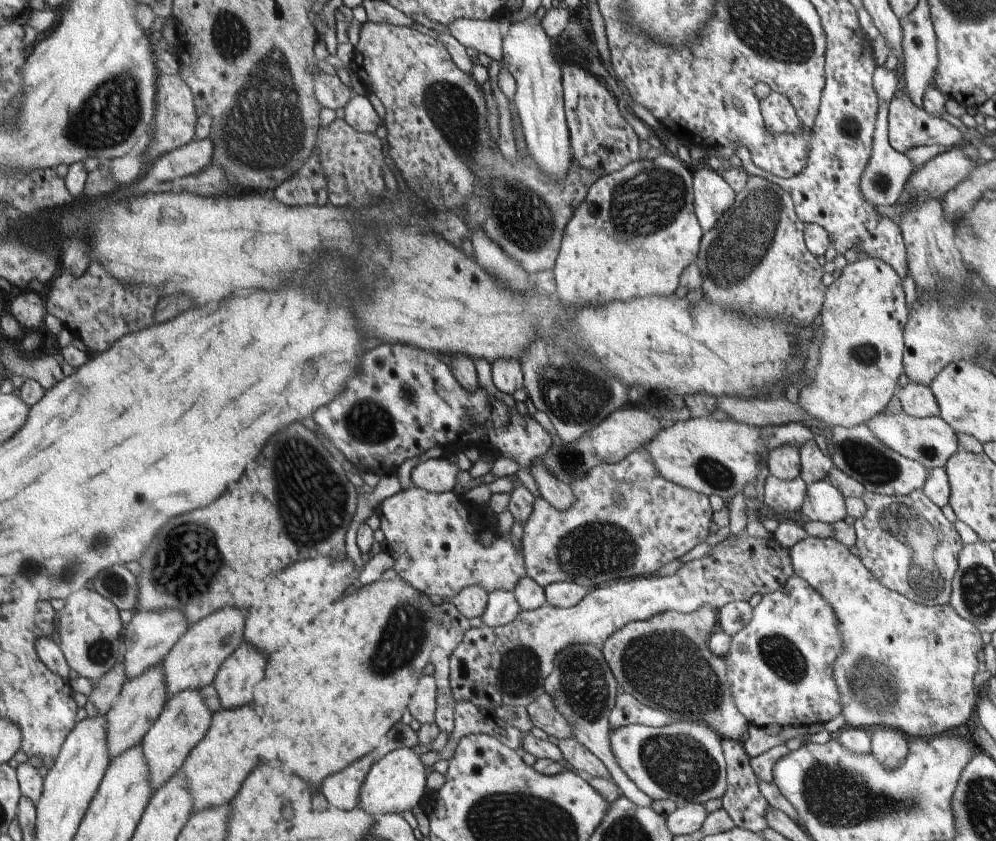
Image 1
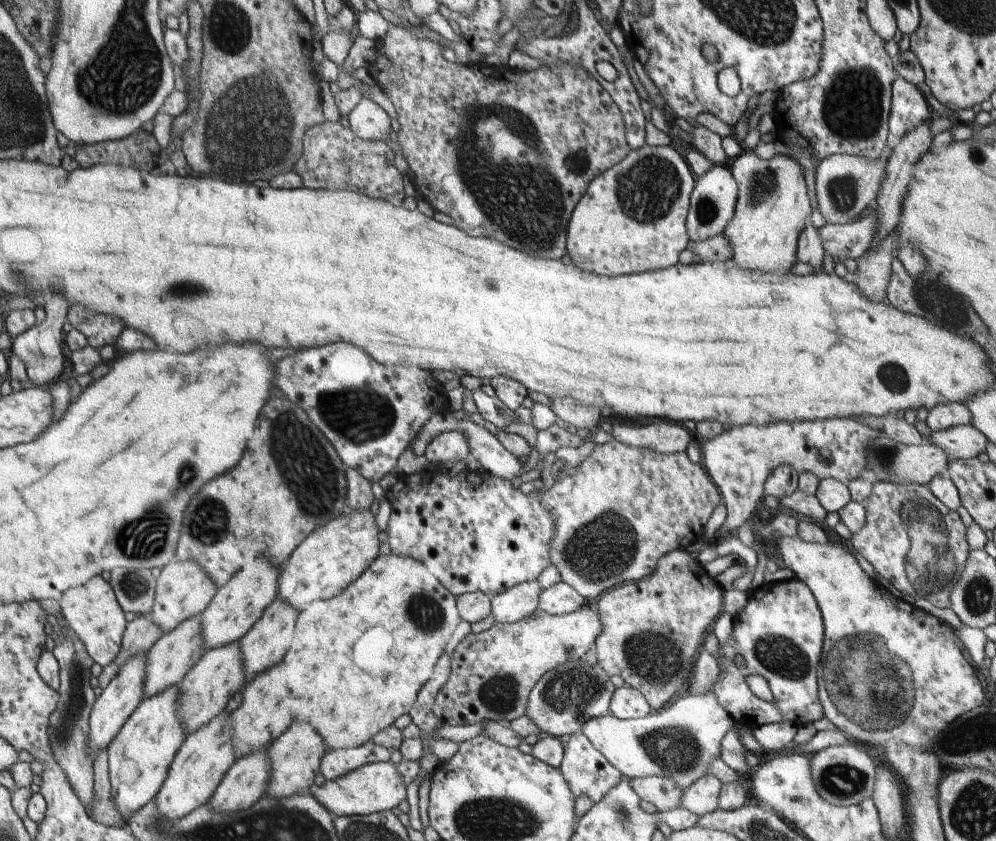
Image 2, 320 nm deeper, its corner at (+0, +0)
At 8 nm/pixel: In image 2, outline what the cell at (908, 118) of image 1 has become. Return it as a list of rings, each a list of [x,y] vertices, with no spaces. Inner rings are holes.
[[[904,77],[893,82],[889,131],[902,138],[909,130],[931,120],[934,113],[920,88]]]

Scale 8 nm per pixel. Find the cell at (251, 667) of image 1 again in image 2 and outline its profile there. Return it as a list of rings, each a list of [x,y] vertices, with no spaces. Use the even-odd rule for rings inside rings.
[[[277,597],[269,604],[252,630],[244,638],[239,640],[241,651],[245,656],[247,683],[260,675],[261,672],[268,671],[270,667],[276,666],[284,658],[284,654],[288,652],[290,642],[292,642],[292,634],[294,634],[294,628],[296,628],[296,620],[298,620],[298,610],[288,601]]]

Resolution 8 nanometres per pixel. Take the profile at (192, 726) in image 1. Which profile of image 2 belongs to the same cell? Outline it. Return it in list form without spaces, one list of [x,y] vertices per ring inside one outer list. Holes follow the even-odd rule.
[[[240,641],[206,650],[204,656],[181,680],[180,684],[179,713],[188,734],[200,730],[216,715],[220,715],[232,695],[242,691],[246,684],[245,656],[241,651]]]

